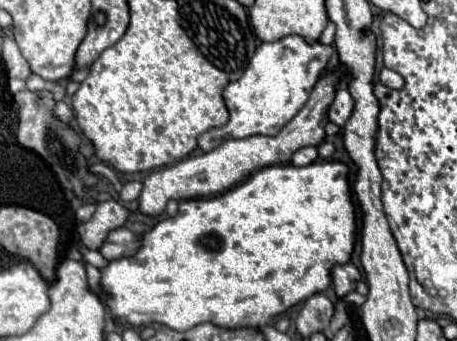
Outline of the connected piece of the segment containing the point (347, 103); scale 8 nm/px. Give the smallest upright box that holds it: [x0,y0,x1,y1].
[328,89,354,127]

